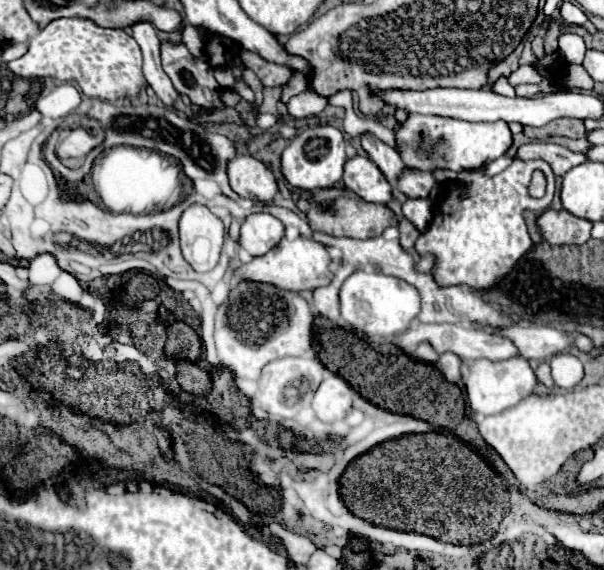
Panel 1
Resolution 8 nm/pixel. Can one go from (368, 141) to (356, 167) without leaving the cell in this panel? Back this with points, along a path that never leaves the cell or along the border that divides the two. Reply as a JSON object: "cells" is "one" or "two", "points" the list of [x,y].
{"cells":"two","points":[[367,157],[369,157],[377,165],[377,168],[379,168],[379,170],[383,172],[385,178],[387,178],[387,180],[394,187]]}

